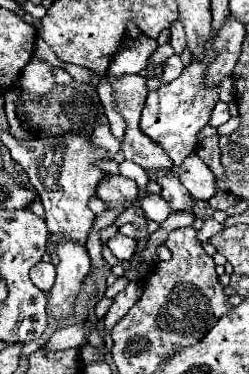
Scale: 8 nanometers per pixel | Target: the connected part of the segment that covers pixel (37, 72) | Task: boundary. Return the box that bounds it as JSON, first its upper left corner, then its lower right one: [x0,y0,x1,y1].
[21,59,55,95]

